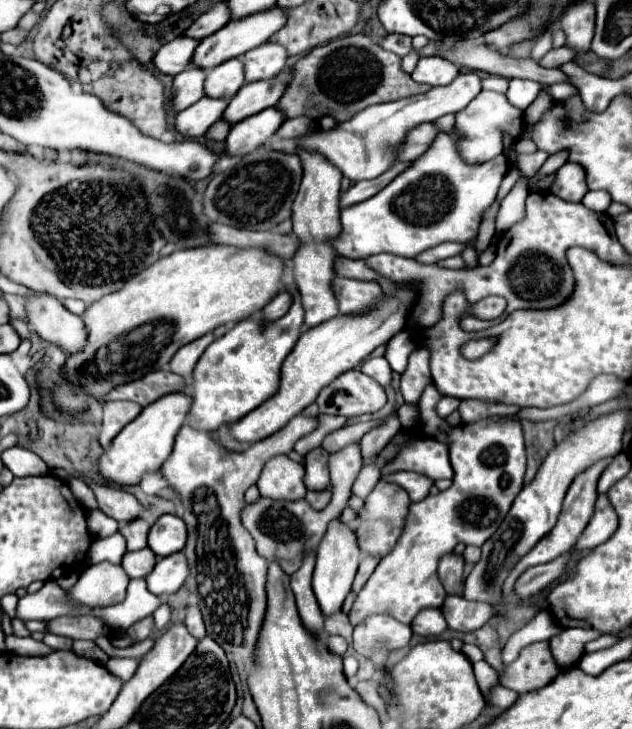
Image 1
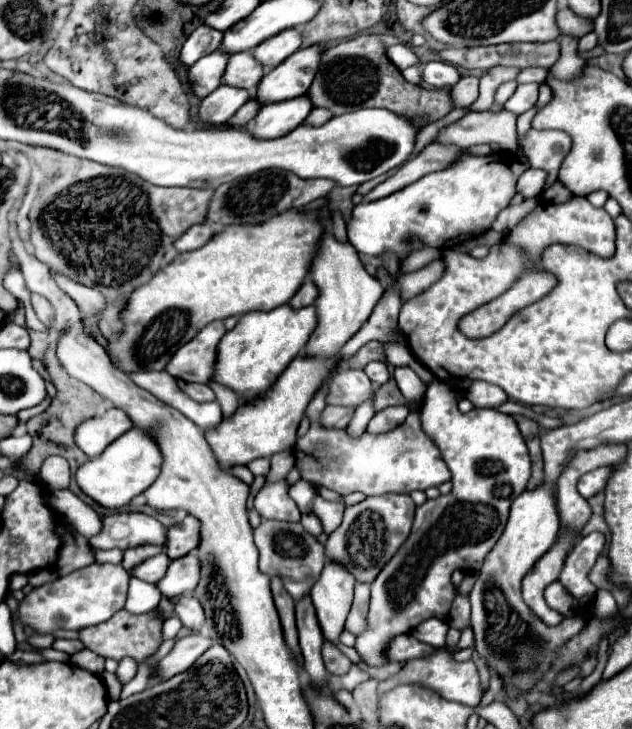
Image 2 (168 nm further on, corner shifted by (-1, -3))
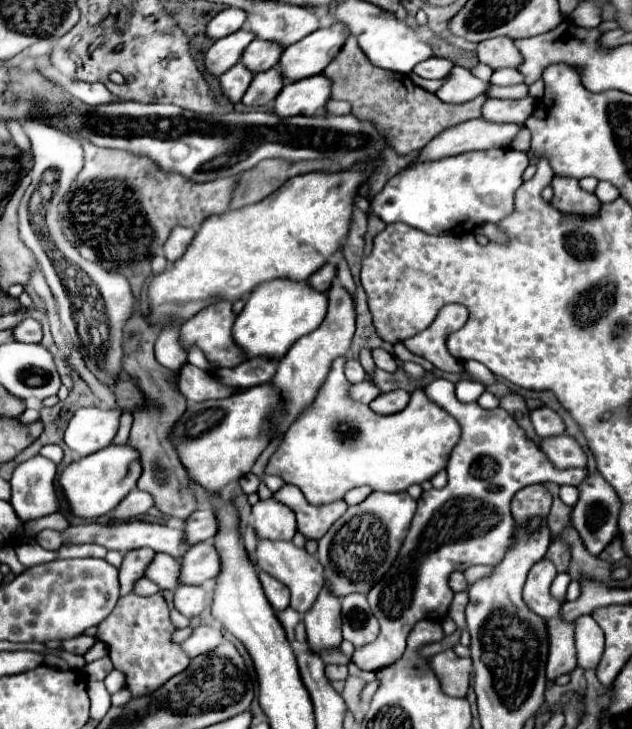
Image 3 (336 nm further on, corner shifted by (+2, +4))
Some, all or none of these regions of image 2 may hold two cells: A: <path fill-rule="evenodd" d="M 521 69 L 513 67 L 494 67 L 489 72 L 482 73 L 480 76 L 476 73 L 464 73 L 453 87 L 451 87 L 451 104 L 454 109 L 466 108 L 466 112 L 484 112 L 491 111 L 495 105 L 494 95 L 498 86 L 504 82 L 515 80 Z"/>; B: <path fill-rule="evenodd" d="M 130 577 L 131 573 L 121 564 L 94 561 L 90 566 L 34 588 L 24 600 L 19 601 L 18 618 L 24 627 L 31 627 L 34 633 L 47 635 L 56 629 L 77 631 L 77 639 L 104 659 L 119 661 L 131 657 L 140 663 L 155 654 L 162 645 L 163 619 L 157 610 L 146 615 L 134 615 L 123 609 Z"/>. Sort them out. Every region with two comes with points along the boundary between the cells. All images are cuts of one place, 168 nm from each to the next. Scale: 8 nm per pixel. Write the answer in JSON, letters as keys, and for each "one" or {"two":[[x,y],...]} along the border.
{"A":{"two":[[479,76],[477,97],[467,109]]},"B":{"two":[[123,609],[116,611],[108,619],[100,623],[81,627],[77,631]]}}

